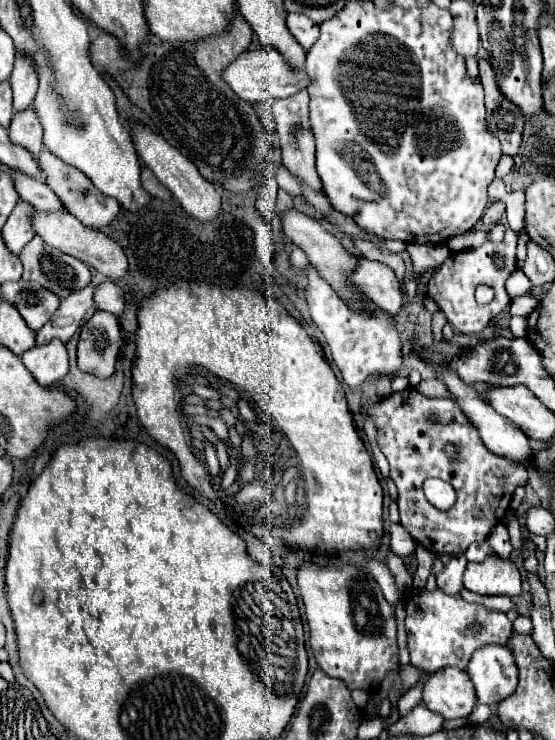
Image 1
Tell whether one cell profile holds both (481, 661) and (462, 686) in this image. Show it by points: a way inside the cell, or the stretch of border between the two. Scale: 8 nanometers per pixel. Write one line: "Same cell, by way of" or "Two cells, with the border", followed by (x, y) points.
Two cells, with the border (466, 670), (476, 692), (477, 704)

